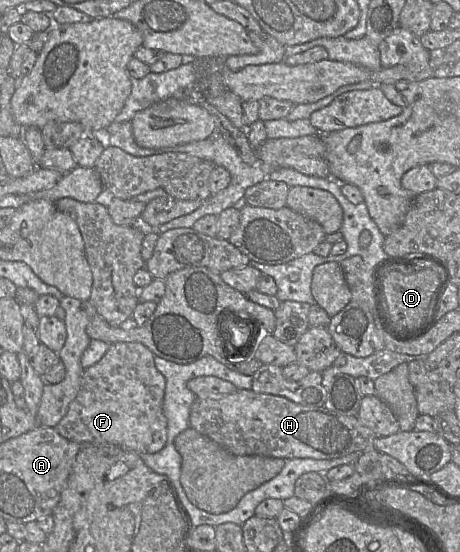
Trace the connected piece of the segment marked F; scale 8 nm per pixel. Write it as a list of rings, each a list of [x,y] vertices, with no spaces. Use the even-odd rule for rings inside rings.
[[[138,342],[110,344],[97,363],[84,369],[80,388],[67,414],[54,429],[61,436],[81,445],[116,445],[138,454],[162,450],[167,442],[167,418],[163,412],[166,380],[156,368],[154,357],[150,349]]]

